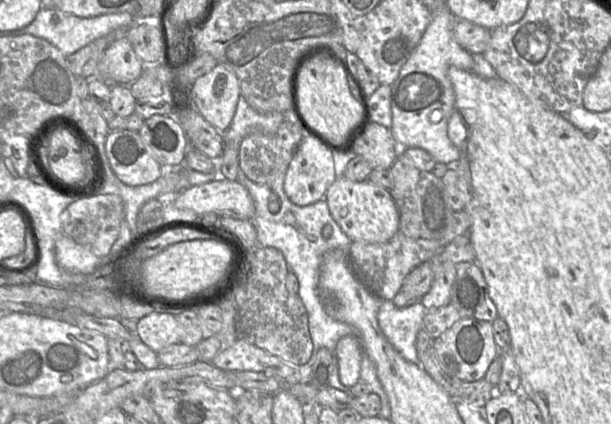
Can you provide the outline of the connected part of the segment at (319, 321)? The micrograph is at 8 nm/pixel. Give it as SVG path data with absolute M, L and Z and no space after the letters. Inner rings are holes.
M281 166L273 181L258 184L251 181L244 172L238 168L237 181L249 192L255 206L255 214L250 219L257 232L257 245L261 247L274 247L283 253L289 271L292 271L298 279L298 296L303 302L308 315L309 333L313 343L313 353L310 360L298 367L296 380L307 384L311 379L312 366L320 348L327 348L332 354L328 385L345 393L350 393L350 388L344 386L339 379L338 359L336 345L338 341L351 334L356 334L354 327L334 320L328 316L323 308L319 294L318 283L323 256L328 250L340 249L348 253L352 240L342 231L331 216L328 204L321 199L307 206L297 206L291 202L284 191L284 180L288 166ZM332 227L332 233L328 238L323 236L323 229Z

